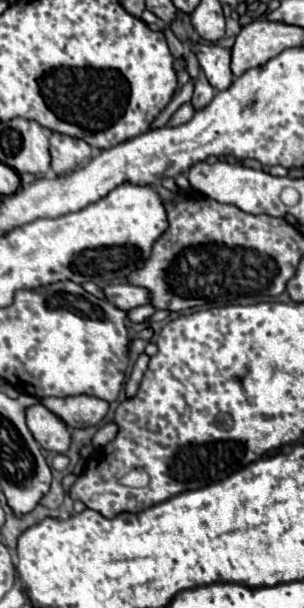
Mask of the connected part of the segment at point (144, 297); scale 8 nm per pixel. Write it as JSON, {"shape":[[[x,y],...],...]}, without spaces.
{"shape":[[[112,284],[112,286],[106,286],[104,292],[114,306],[126,312],[152,302],[152,292],[142,286],[134,286],[134,284]]]}

